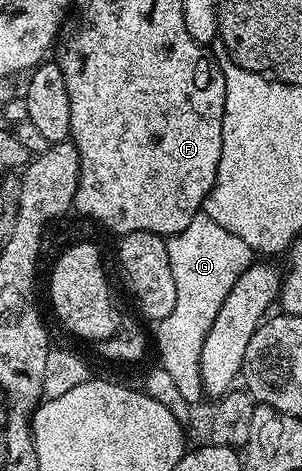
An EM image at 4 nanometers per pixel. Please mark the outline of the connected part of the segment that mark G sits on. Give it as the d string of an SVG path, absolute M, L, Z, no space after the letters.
M200 213L181 229L181 233L167 239L169 265L173 269L173 282L177 285L177 305L169 317L154 324L153 347L159 350L158 361L164 371L173 377L178 392L190 405L195 405L203 395L205 384L199 372L205 337L233 285L241 273L251 266L253 252L241 237L221 229L213 217Z

